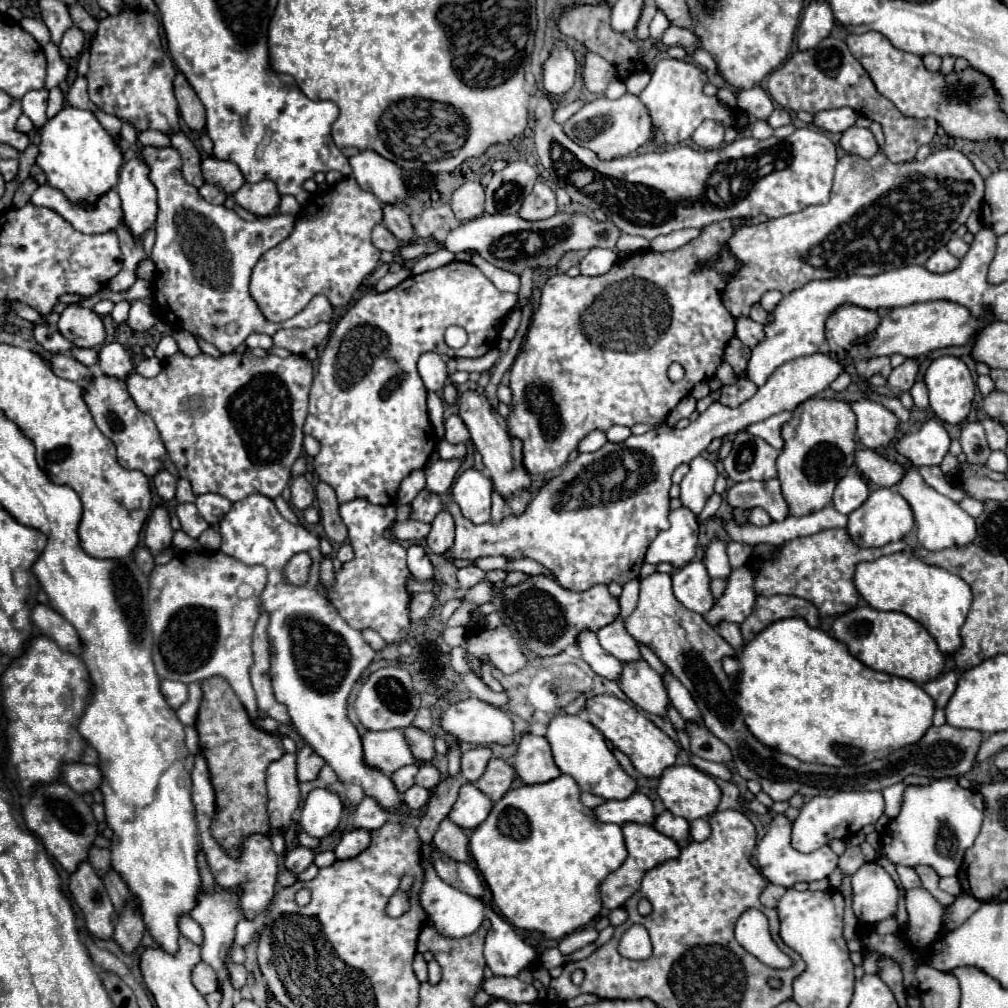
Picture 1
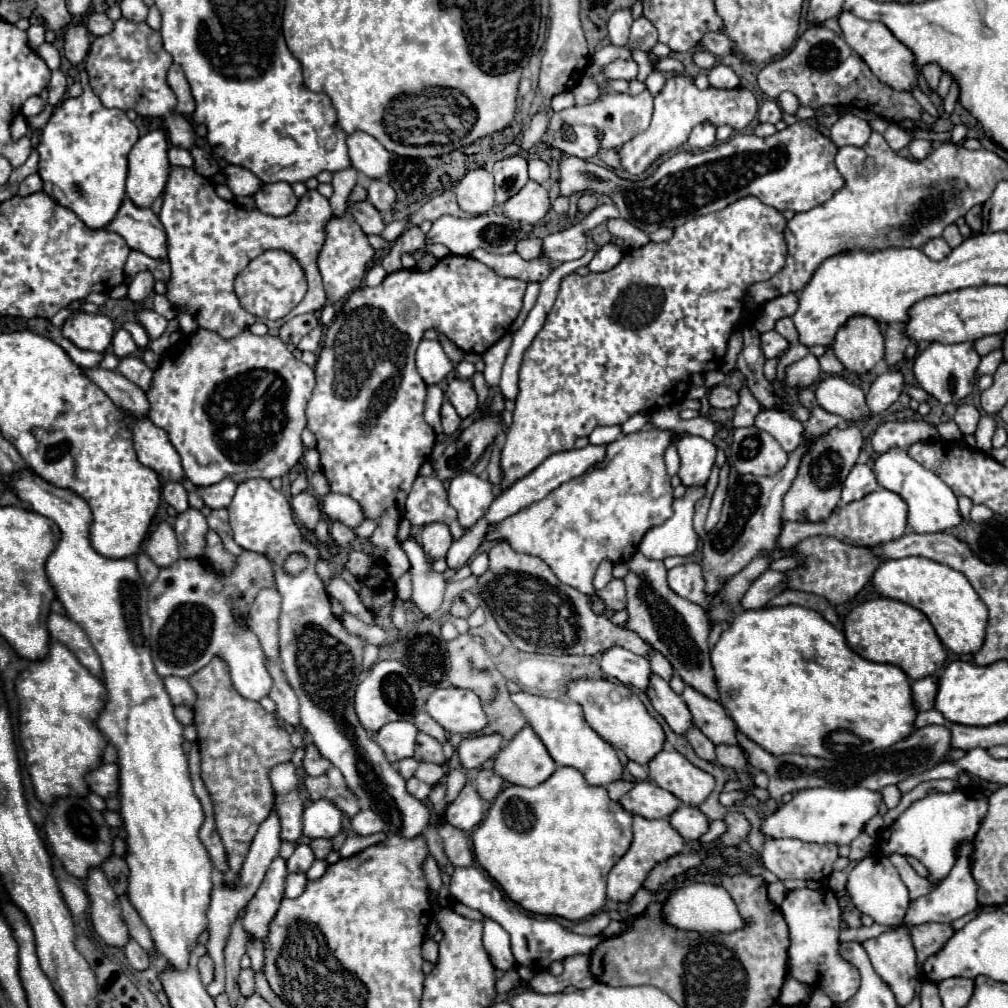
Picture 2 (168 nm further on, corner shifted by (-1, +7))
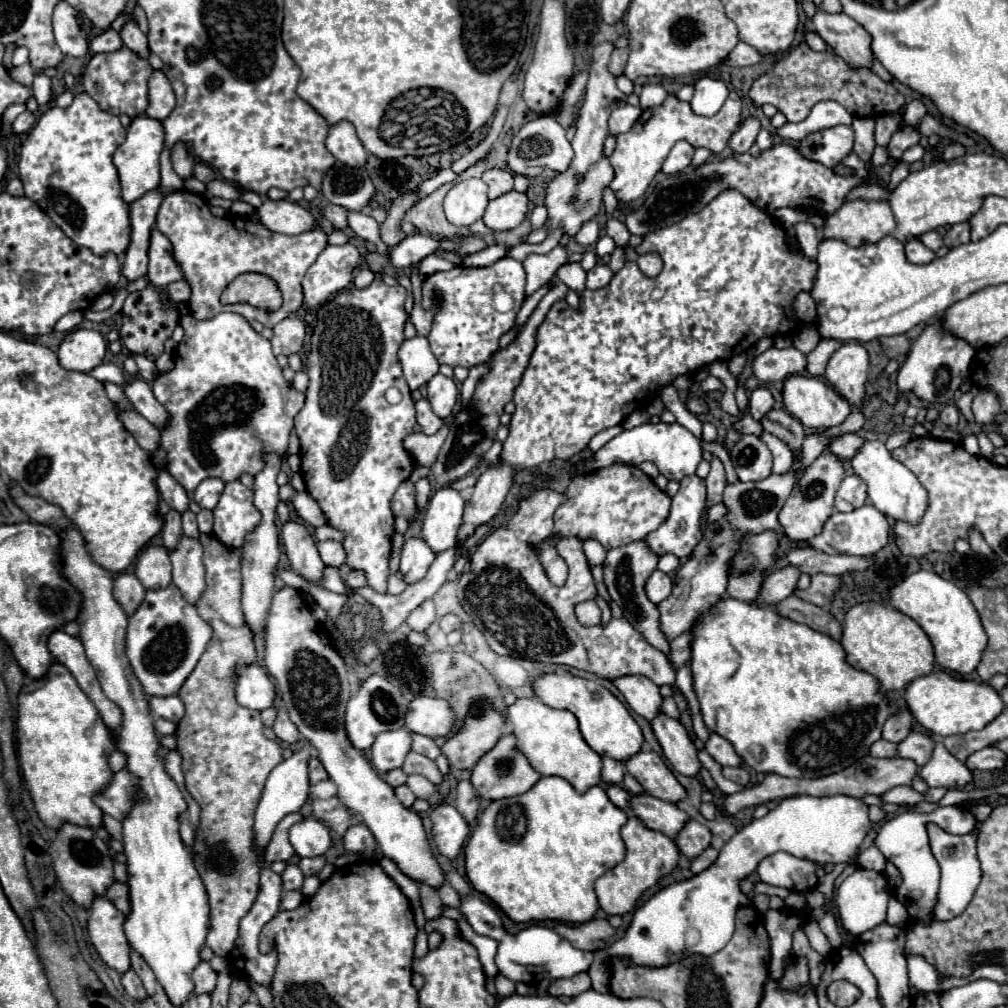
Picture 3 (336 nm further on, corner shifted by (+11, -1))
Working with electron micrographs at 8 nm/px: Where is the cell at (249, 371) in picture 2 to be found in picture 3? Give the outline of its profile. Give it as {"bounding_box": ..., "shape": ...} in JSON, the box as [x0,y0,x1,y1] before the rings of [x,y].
{"bounding_box":[153,312,305,490],"shape":[[[219,312],[209,320],[197,320],[191,314],[181,316],[185,336],[177,346],[175,368],[159,374],[153,382],[155,398],[169,410],[171,420],[161,432],[161,448],[167,450],[167,470],[185,488],[195,490],[205,478],[237,480],[241,474],[257,474],[263,468],[261,454],[287,452],[293,418],[305,404],[305,394],[295,390],[285,378],[271,352],[271,342],[253,330],[245,316],[235,312]]]}

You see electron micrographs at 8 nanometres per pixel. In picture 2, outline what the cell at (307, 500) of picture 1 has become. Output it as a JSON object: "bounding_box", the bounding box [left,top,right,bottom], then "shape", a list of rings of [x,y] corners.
{"bounding_box":[291,490,321,530],"shape":[[[303,490],[301,494],[293,496],[291,506],[293,506],[293,512],[295,512],[297,520],[299,520],[303,526],[307,526],[309,530],[313,530],[315,524],[317,524],[317,520],[321,518],[321,508],[319,508],[317,498],[315,498],[311,492]]]}

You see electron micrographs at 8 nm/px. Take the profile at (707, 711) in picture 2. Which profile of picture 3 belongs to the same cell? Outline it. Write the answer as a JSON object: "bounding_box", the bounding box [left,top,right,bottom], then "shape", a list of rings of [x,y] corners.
{"bounding_box":[705,734,741,766],"shape":[[[711,734],[707,744],[705,744],[705,750],[721,764],[721,766],[739,766],[741,764],[741,758],[737,756],[737,752],[733,750],[733,746],[721,738],[719,734]]]}

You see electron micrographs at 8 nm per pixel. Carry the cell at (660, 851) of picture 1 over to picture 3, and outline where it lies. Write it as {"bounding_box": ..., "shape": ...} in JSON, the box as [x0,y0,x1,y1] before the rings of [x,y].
{"bounding_box":[595,816,679,916],"shape":[[[631,816],[627,820],[627,824],[621,830],[621,836],[623,836],[623,842],[627,846],[625,860],[621,864],[617,864],[615,868],[611,868],[609,872],[605,872],[595,882],[599,906],[609,916],[631,912],[635,908],[637,900],[643,896],[643,892],[653,888],[659,882],[659,878],[669,876],[679,862],[679,850],[677,850],[675,842],[661,832],[645,828],[637,816]]]}

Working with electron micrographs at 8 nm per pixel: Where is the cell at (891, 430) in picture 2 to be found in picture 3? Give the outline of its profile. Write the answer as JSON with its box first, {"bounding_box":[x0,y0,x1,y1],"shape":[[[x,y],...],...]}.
{"bounding_box":[827,434,865,460],"shape":[[[841,434],[841,436],[833,438],[827,448],[829,448],[829,452],[835,454],[837,458],[841,458],[841,460],[851,460],[863,442],[865,442],[865,440],[859,438],[859,436],[855,436],[855,434]]]}

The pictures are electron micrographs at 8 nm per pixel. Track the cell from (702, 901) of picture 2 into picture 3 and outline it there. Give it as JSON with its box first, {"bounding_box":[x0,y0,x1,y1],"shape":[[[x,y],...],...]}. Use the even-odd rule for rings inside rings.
{"bounding_box":[589,796,871,994],"shape":[[[791,796],[781,800],[777,808],[765,814],[759,820],[753,820],[745,828],[741,828],[721,850],[717,856],[717,864],[707,868],[705,872],[675,882],[655,896],[651,896],[643,906],[639,906],[633,914],[633,922],[627,928],[625,936],[611,944],[605,950],[595,952],[595,960],[589,968],[589,976],[593,980],[593,990],[601,994],[609,994],[609,960],[611,958],[627,958],[633,966],[661,968],[677,962],[673,956],[711,956],[719,952],[733,936],[735,930],[735,914],[737,908],[753,906],[753,900],[741,892],[741,882],[755,872],[757,864],[775,854],[787,852],[795,858],[805,858],[823,864],[853,864],[857,860],[857,850],[871,830],[871,822],[867,816],[867,806],[859,798],[851,796]],[[689,930],[695,930],[695,942],[687,940]]]}

